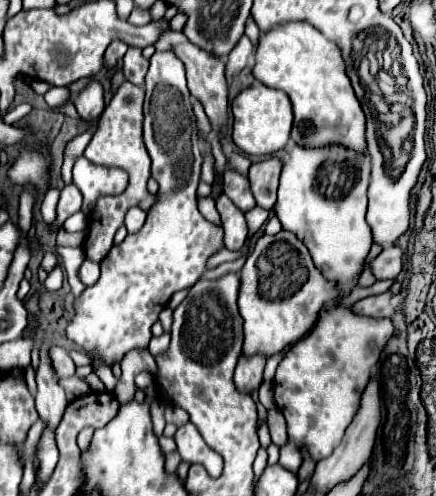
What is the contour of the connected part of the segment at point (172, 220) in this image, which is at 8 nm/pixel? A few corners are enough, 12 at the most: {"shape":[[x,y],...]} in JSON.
{"shape":[[156,51],[144,145],[160,199],[100,263],[68,337],[112,365],[224,249],[198,207],[184,63]]}

